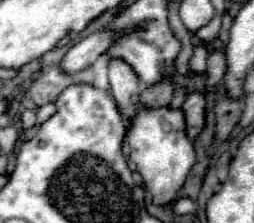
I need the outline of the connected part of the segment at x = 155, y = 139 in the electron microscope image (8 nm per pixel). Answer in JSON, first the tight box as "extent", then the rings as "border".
{"extent":[127,108,195,206],"border":[[[141,108],[137,116],[131,120],[127,130],[131,154],[129,158],[135,162],[137,172],[143,178],[143,190],[151,194],[151,202],[155,206],[167,206],[177,200],[185,178],[195,164],[195,150],[189,138],[185,138],[185,118],[181,118],[181,110],[171,108]]]}

